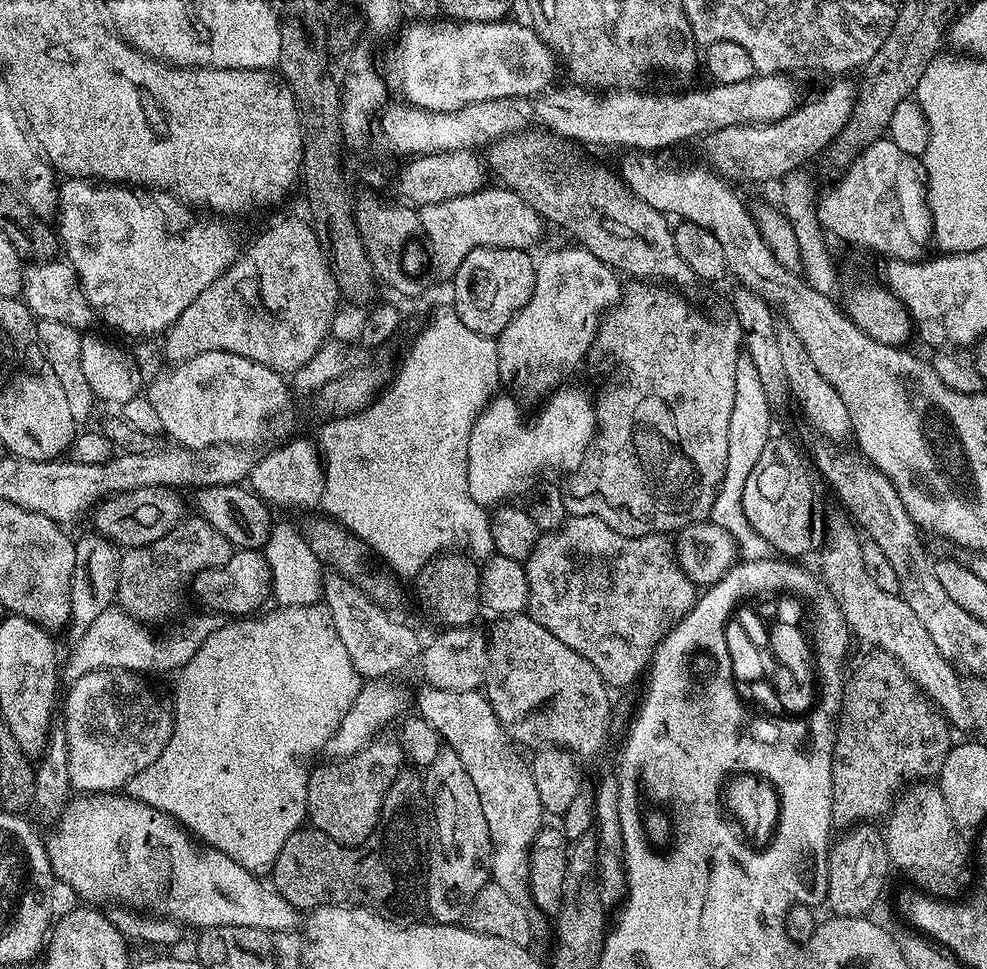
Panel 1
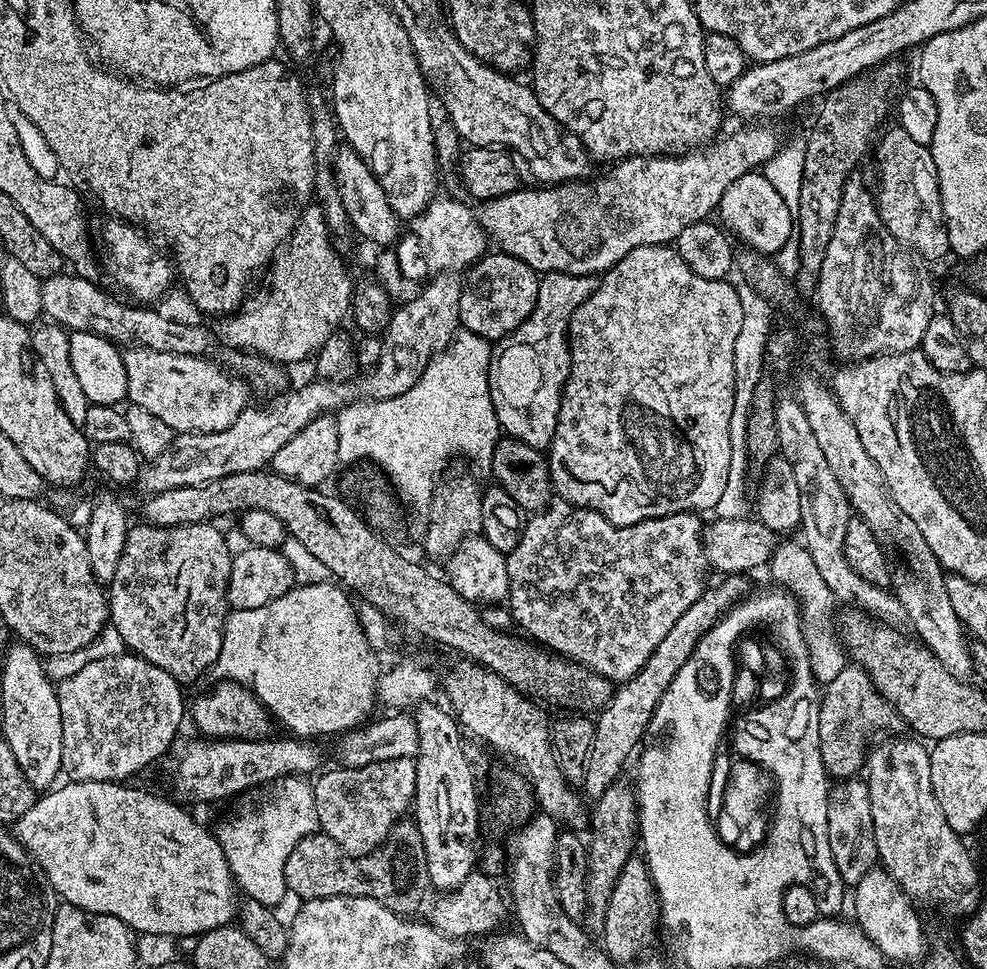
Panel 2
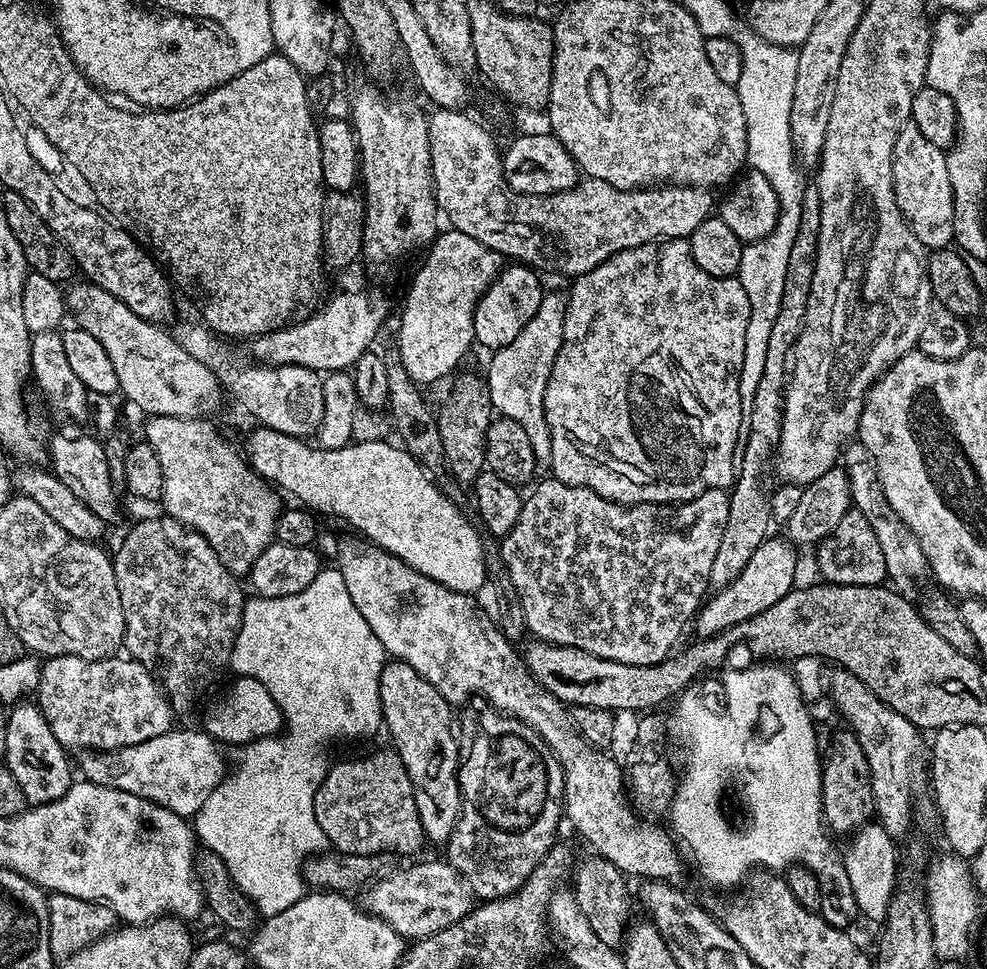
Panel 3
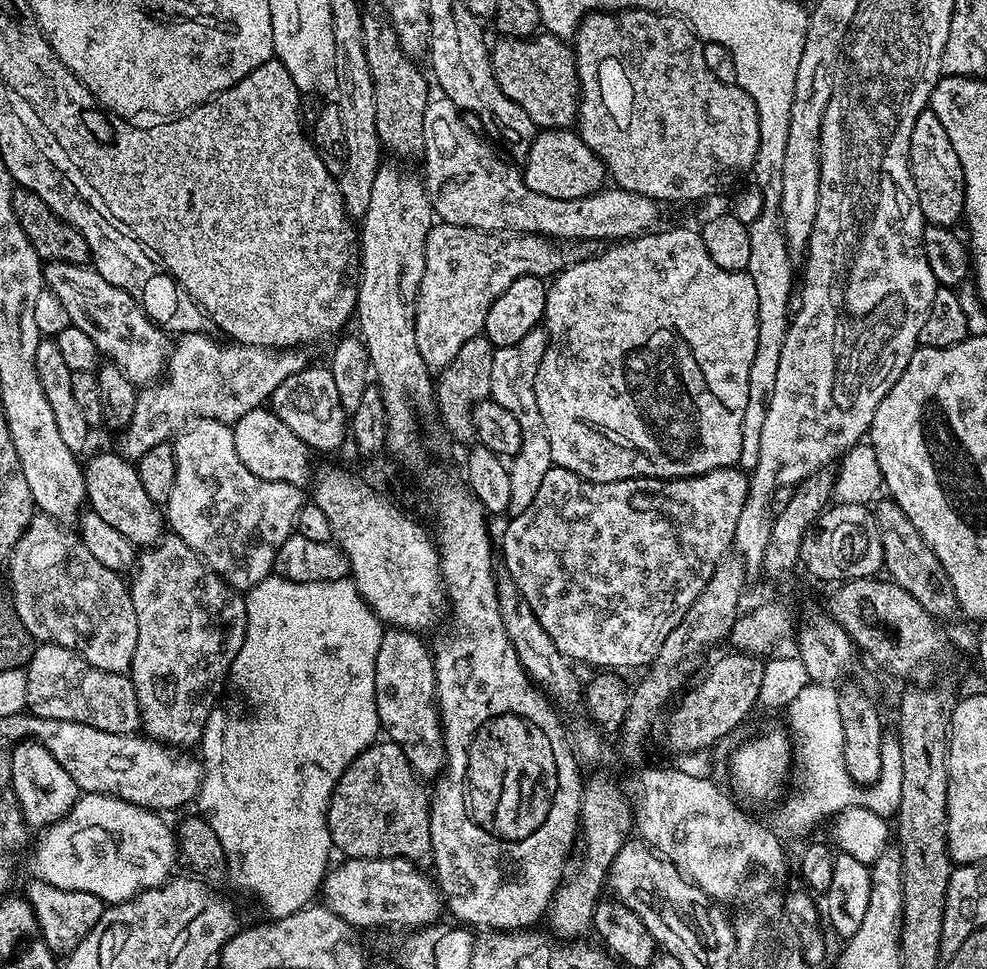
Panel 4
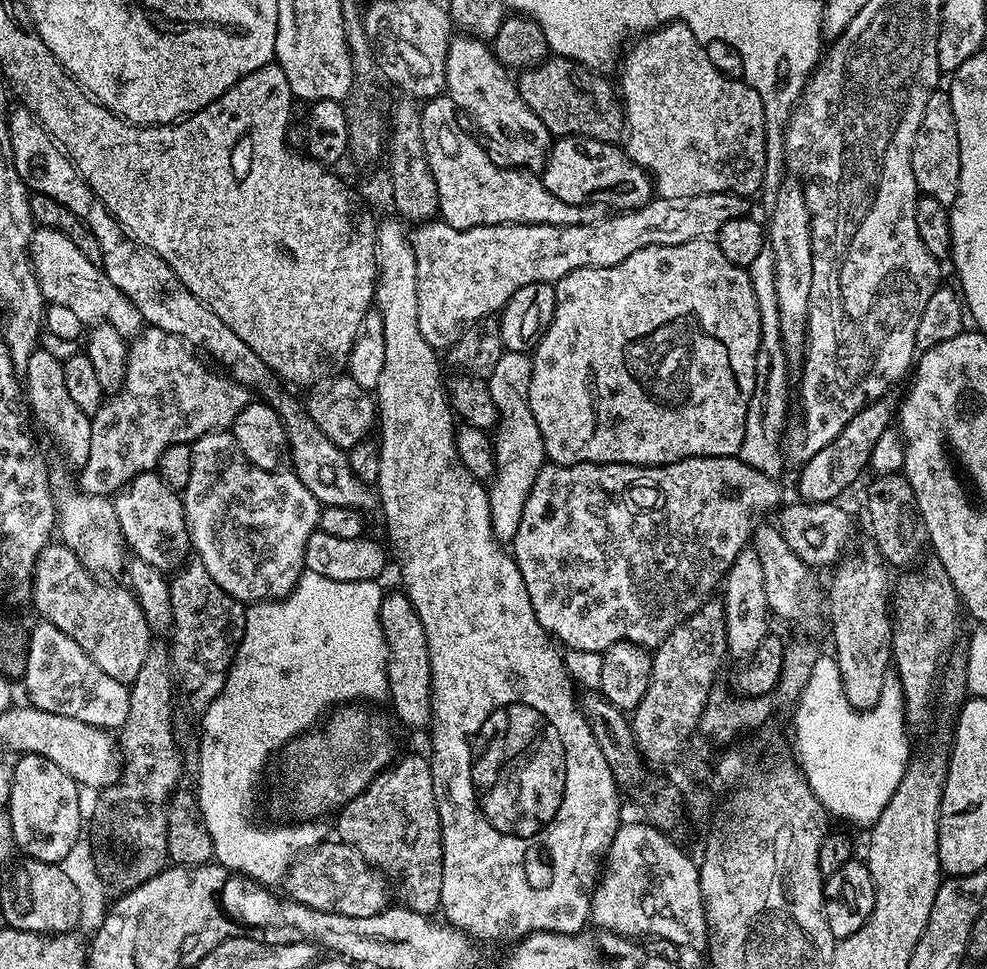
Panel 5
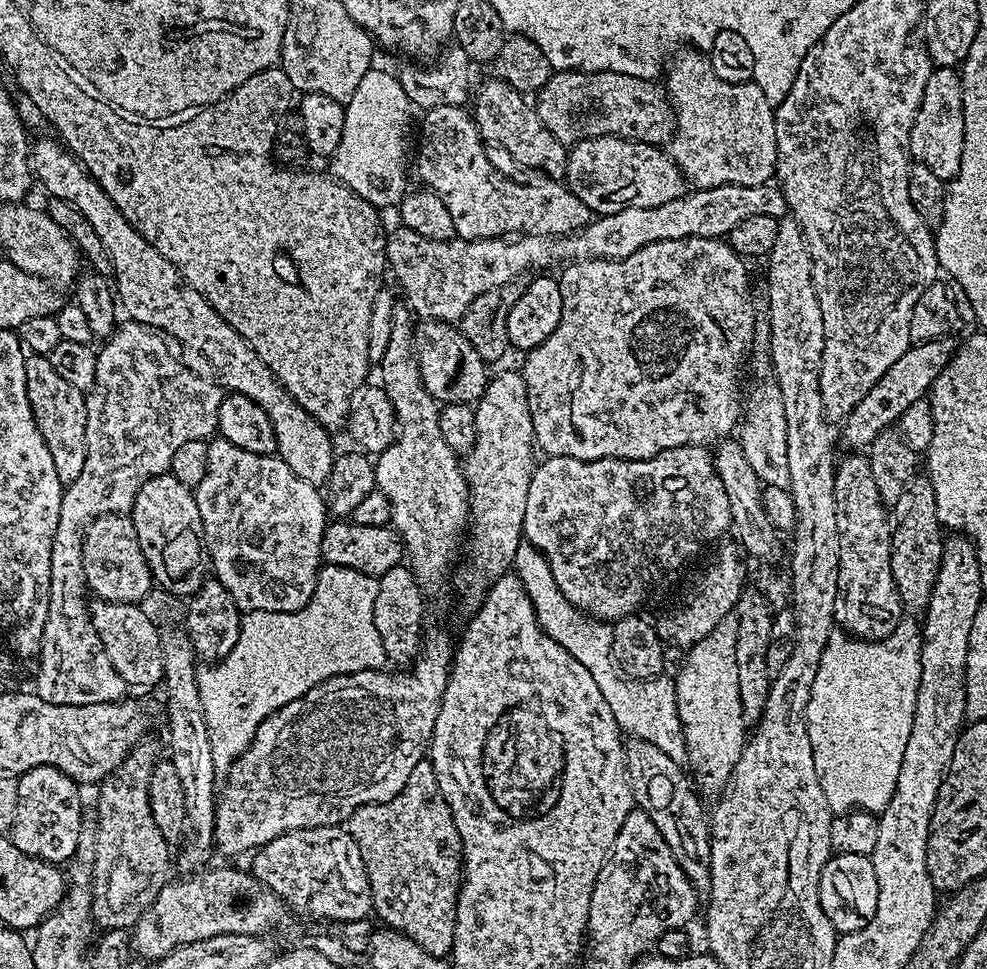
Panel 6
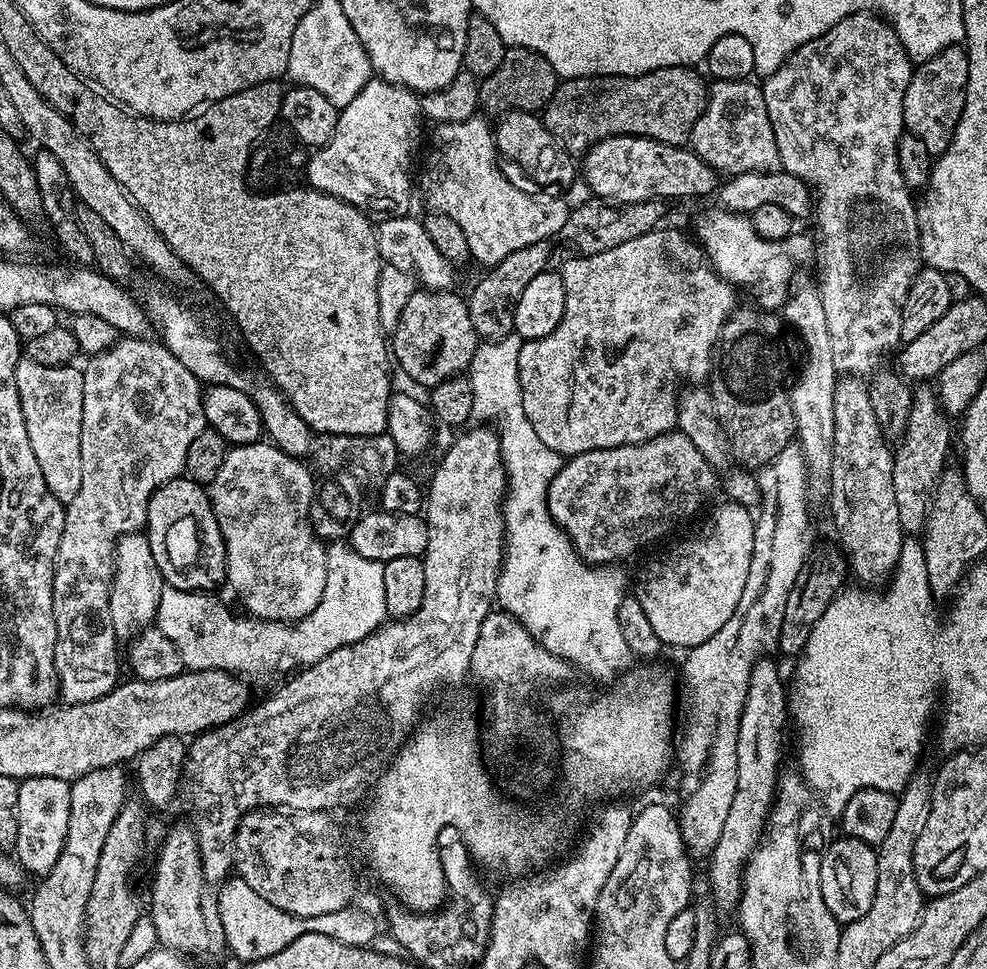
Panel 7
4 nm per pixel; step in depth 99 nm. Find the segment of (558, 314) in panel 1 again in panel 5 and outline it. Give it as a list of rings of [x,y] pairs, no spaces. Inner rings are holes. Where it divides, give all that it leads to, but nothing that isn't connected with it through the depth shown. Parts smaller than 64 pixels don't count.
[[[504,350],[498,358],[498,366],[494,366],[491,376],[486,380],[498,417],[494,429],[497,465],[495,475],[490,480],[488,501],[492,515],[492,532],[501,542],[510,542],[518,534],[518,522],[522,522],[526,498],[530,498],[530,490],[546,463],[544,435],[538,430],[538,422],[534,422],[534,414],[528,405],[531,377],[531,355],[528,352]]]

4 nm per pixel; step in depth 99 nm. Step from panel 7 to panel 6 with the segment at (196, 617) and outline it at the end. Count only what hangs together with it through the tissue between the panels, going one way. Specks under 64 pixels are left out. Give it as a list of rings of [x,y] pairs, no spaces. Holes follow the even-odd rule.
[[[324,564],[320,570],[320,576],[316,580],[314,594],[310,598],[310,602],[306,602],[306,606],[302,610],[298,610],[297,612],[267,612],[266,610],[258,610],[257,612],[246,612],[241,615],[240,633],[238,634],[238,642],[234,646],[234,650],[230,650],[230,654],[226,654],[224,660],[212,662],[207,666],[200,666],[196,669],[198,694],[201,695],[206,730],[209,732],[210,749],[213,754],[213,762],[217,773],[227,773],[228,769],[231,768],[232,763],[234,763],[234,761],[250,746],[250,742],[254,738],[258,726],[262,726],[264,719],[268,716],[274,715],[282,706],[286,706],[290,702],[302,698],[314,686],[321,684],[323,680],[329,680],[335,676],[345,676],[351,672],[370,670],[371,668],[380,670],[389,663],[386,650],[382,646],[382,638],[378,634],[378,626],[374,624],[374,598],[378,598],[377,577],[367,576],[358,570],[347,568],[346,566]]]

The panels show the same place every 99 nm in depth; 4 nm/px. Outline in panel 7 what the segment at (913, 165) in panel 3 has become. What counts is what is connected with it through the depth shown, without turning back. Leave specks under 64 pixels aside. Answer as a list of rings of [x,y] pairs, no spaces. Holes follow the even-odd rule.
[[[953,46],[934,54],[934,58],[915,65],[910,86],[906,86],[904,123],[907,131],[916,136],[930,150],[933,158],[941,156],[950,146],[962,118],[966,86],[968,85],[968,53]]]

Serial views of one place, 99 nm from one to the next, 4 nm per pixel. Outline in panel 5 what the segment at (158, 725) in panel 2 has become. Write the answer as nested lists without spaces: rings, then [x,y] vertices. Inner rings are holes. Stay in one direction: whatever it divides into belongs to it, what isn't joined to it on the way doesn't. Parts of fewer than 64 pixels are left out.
[[[40,622],[28,636],[28,657],[22,677],[28,691],[27,703],[50,714],[78,718],[78,722],[93,724],[96,728],[119,730],[130,714],[129,685],[106,674],[88,657],[88,651],[56,624]]]

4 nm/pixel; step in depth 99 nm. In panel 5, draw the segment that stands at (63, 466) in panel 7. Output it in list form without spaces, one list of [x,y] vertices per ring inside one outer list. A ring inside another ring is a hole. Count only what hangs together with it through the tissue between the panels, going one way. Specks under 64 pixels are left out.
[[[37,347],[34,354],[30,354],[30,362],[24,369],[23,381],[26,383],[26,402],[36,414],[37,420],[46,431],[52,435],[52,440],[58,447],[64,451],[64,456],[73,464],[76,470],[86,466],[86,458],[90,458],[90,430],[92,429],[92,417],[82,414],[82,410],[78,410],[74,398],[70,398],[70,390],[66,390],[66,378],[64,377],[64,365],[58,358],[54,358],[54,354],[46,354],[46,350]]]

